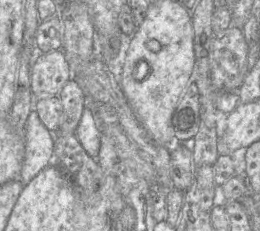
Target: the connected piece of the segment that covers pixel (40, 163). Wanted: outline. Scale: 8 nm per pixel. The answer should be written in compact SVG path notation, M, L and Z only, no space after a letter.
M35 110L27 118L24 141L24 159L18 179L25 187L54 159L55 136L44 126Z

